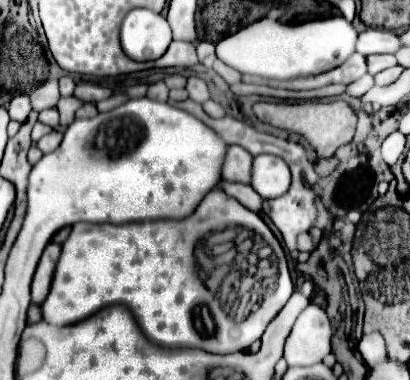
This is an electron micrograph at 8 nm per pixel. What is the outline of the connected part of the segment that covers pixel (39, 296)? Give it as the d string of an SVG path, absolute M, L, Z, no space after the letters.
M49 244L39 260L39 266L35 270L35 276L33 276L33 284L31 284L31 302L33 304L41 304L47 294L49 294L49 286L51 286L51 278L53 278L53 272L55 272L55 264L59 260L59 254L61 254L61 246L59 244Z

